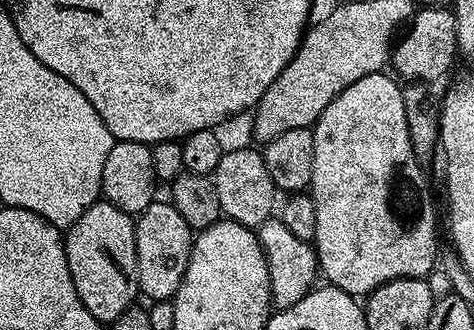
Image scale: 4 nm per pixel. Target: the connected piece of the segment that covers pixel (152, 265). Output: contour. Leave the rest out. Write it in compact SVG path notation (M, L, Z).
M153 202L143 212L138 213L135 220L135 245L137 246L137 270L139 271L139 290L145 297L148 296L148 301L154 302L156 300L171 300L174 297L176 290L181 286L181 282L185 278L185 270L189 266L189 258L191 257L191 246L193 243L193 229L191 229L185 222L185 218L181 218L181 214L177 214L175 207L169 202Z

